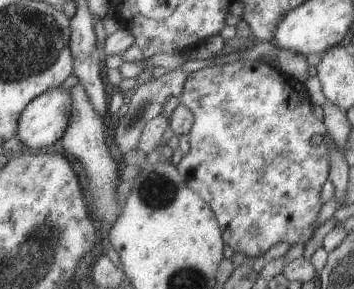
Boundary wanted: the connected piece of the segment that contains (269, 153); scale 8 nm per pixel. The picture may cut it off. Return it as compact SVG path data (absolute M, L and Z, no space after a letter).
M243 59L221 65L211 64L208 67L187 73L179 96L180 103L192 113L193 124L187 133L188 152L181 155L176 169L184 183L192 191L195 191L213 211L220 226L223 242L234 252L243 253L245 257L256 257L279 241L284 241L290 246L292 244L304 245L318 227L315 221L316 214L322 204L319 198L320 188L329 174L329 145L326 140L318 138L320 133L325 132L325 125L321 119L314 117L312 104L303 84L260 59L254 61Z

